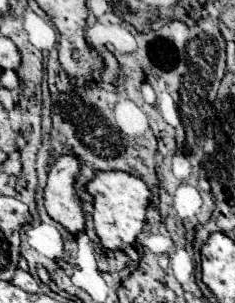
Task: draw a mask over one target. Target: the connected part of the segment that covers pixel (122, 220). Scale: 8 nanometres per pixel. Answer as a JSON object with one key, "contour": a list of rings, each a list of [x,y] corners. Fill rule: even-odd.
{"contour":[[[95,172],[95,178],[87,184],[87,190],[95,198],[93,220],[101,244],[109,250],[125,250],[127,246],[135,246],[135,240],[145,226],[145,212],[151,202],[151,190],[147,184],[127,172]]]}

